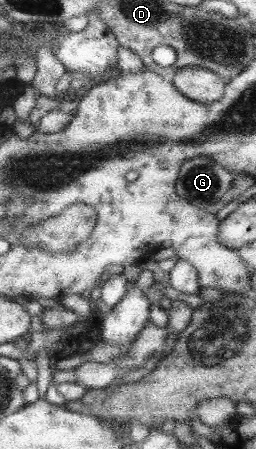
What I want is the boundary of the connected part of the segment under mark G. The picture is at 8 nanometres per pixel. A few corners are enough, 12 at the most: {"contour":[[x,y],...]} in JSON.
{"contour":[[210,156],[180,166],[178,198],[207,210],[236,175]]}

